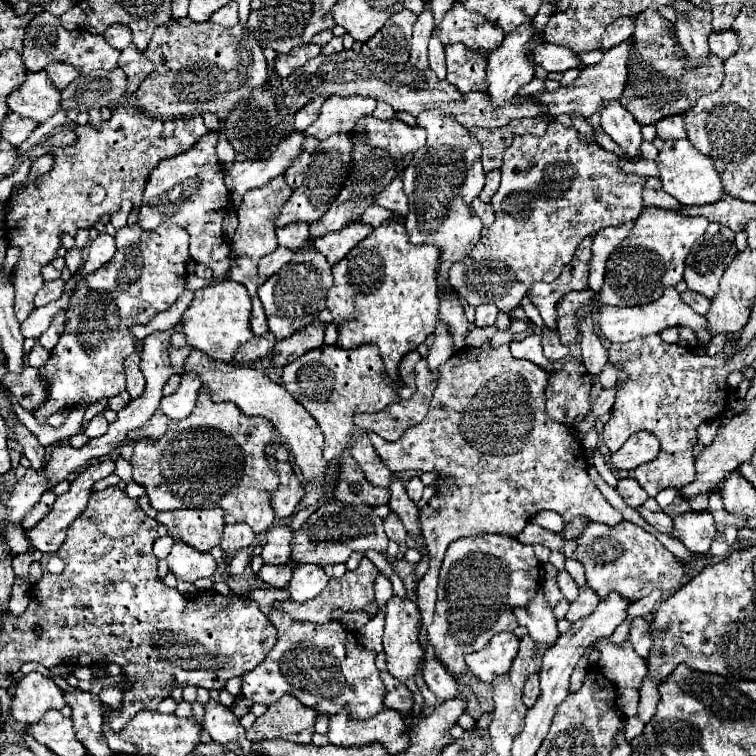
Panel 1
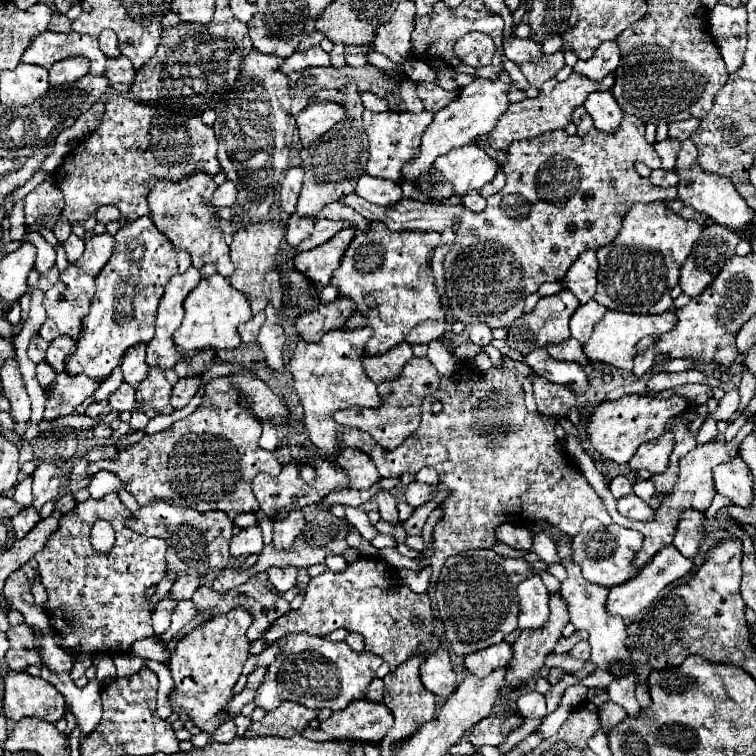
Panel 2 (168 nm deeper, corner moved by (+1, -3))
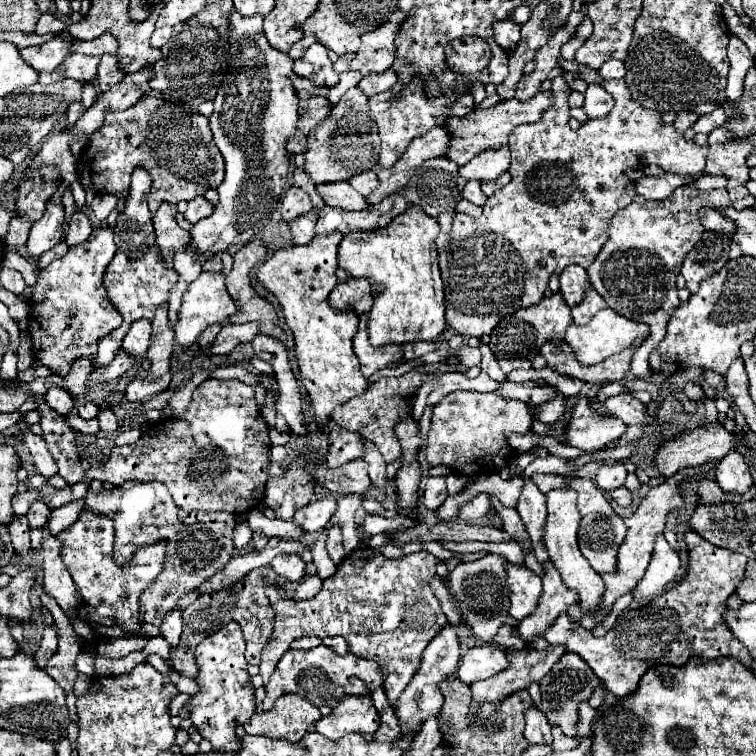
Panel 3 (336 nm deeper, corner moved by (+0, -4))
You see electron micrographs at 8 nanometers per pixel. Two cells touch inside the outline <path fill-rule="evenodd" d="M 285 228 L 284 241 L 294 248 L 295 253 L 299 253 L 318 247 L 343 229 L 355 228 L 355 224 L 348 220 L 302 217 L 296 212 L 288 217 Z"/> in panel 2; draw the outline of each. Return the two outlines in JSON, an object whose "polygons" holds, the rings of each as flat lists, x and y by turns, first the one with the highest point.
{"polygons":[[[293,213,285,222,284,241,297,248,302,241,308,239,314,229,314,218,302,217]],[[314,218,314,229,308,239,302,241,302,244,294,248,295,253,308,251,318,247,332,237,335,237,339,231,347,228,355,228,354,222,348,220,335,221,326,218]]]}

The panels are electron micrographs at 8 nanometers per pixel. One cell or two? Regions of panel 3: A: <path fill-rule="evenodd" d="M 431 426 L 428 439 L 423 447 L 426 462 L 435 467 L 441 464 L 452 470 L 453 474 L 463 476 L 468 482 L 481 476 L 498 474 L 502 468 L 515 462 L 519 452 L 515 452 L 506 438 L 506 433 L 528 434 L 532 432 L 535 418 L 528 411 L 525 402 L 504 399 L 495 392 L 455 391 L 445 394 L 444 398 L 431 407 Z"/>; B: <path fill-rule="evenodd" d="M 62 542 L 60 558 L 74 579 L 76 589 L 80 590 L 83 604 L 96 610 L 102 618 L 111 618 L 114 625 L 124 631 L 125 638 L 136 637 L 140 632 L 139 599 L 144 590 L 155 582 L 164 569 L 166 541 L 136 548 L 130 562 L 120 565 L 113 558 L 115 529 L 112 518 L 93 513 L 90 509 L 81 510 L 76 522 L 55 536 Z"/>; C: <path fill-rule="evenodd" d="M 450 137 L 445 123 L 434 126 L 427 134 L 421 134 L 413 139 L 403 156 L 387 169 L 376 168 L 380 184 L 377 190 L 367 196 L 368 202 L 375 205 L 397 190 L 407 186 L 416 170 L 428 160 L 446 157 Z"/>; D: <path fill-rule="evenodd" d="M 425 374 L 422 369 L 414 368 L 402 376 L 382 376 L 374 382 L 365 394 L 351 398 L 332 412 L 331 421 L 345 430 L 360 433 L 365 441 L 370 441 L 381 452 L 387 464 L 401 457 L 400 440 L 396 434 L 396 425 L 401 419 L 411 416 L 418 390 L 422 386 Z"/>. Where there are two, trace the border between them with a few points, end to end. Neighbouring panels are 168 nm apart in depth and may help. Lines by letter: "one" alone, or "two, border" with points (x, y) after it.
A: one
B: one
C: one
D: one

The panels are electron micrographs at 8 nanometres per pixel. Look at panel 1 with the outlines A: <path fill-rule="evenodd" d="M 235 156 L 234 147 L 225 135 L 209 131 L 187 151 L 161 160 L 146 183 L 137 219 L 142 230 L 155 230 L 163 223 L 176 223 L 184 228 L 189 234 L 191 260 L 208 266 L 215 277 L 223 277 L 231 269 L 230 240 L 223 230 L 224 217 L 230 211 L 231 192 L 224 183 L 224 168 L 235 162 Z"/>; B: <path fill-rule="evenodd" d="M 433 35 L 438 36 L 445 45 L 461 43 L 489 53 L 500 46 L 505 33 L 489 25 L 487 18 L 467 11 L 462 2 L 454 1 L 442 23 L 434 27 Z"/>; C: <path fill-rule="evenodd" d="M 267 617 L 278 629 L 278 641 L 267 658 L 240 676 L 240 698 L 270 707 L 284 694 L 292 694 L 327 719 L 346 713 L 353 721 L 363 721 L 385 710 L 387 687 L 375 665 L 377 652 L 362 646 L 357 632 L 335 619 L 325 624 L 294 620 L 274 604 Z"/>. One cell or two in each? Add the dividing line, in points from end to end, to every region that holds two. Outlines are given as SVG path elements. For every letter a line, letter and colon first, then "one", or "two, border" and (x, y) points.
A: two, border (218, 132), (215, 154), (217, 160), (224, 167)
B: one
C: one

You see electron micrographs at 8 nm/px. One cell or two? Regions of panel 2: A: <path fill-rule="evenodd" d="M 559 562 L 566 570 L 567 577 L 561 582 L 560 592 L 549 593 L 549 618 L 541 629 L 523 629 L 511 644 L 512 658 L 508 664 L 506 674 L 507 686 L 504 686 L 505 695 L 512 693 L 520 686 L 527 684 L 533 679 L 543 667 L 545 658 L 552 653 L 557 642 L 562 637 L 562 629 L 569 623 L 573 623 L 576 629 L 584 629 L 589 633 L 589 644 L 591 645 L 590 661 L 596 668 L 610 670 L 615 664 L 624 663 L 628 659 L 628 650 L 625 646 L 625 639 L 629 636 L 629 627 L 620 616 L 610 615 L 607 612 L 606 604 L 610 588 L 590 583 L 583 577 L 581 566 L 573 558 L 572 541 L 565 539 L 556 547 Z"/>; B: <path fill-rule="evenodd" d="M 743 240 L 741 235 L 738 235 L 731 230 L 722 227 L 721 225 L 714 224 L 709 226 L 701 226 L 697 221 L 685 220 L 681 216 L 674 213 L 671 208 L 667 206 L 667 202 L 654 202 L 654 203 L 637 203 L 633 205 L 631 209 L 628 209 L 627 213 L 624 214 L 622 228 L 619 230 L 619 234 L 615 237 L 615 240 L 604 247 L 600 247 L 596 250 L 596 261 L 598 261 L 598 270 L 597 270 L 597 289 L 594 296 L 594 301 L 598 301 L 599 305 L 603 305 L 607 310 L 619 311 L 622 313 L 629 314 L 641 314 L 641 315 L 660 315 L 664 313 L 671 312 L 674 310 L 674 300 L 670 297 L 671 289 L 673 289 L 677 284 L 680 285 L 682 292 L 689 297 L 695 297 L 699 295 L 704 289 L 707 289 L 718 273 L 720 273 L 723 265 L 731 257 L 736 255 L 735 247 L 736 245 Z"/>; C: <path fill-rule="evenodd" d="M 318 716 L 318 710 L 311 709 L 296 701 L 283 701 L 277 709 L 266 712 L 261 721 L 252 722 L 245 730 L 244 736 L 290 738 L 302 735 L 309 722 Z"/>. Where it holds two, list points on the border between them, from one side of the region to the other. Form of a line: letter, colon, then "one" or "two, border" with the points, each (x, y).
A: two, border (560, 592), (560, 595), (567, 604), (570, 620)
B: two, border (703, 226), (700, 237), (692, 245), (690, 252), (680, 265), (678, 284)
C: one

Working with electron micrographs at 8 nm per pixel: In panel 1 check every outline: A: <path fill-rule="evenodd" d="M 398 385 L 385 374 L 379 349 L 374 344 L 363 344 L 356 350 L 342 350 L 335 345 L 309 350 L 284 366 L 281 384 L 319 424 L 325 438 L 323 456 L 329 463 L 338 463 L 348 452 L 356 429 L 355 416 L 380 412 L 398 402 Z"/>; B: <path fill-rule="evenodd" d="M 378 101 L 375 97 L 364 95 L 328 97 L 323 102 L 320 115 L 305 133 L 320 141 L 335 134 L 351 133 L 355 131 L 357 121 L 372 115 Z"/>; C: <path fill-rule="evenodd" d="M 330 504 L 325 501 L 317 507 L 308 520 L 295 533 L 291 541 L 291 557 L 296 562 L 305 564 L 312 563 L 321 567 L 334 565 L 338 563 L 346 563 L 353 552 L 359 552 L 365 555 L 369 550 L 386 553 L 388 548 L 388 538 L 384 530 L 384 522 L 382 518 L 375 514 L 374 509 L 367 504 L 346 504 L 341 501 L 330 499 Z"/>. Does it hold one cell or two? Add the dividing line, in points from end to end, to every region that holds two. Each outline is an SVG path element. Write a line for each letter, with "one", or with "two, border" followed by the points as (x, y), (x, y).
A: one
B: one
C: one

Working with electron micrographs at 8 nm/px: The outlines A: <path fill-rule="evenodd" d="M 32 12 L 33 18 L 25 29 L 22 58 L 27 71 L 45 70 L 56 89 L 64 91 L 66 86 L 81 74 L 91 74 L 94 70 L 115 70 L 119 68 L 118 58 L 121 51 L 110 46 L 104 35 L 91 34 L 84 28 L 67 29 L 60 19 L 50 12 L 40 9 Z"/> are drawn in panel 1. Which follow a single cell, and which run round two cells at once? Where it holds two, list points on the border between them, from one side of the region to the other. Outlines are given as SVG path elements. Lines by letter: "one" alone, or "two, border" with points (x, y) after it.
A: two, border (45, 69), (52, 62), (62, 61), (71, 65), (80, 74)

